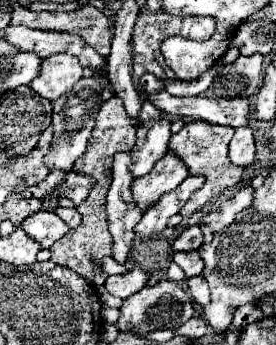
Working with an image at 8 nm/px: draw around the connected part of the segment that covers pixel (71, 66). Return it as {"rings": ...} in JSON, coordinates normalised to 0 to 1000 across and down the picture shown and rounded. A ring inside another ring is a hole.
{"rings":[[[214,154],[156,171],[149,223],[112,235],[112,258],[178,293],[236,275],[301,223],[301,194],[279,165],[250,154]]]}

